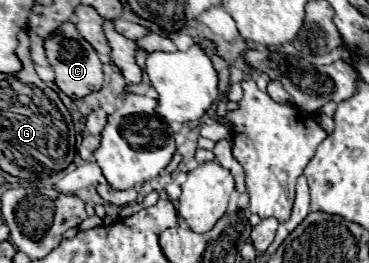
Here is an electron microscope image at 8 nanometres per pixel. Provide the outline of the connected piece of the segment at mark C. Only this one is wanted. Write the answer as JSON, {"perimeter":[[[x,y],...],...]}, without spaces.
{"perimeter":[[[64,23],[60,25],[52,37],[48,37],[48,41],[44,43],[46,47],[46,57],[48,63],[52,65],[54,73],[56,73],[56,85],[60,91],[64,91],[70,99],[82,99],[92,91],[98,91],[104,83],[104,73],[102,73],[102,63],[98,59],[98,53],[94,51],[94,47],[76,31],[76,27],[72,23]]]}

